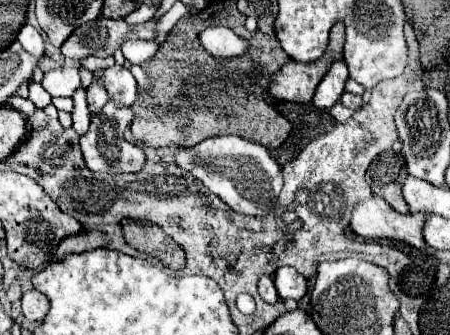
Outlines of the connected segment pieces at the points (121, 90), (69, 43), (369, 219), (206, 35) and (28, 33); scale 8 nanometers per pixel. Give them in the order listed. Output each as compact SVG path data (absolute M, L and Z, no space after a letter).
M115 63L113 67L107 67L103 73L103 81L105 81L105 89L109 91L109 95L119 97L125 103L133 103L137 97L137 81L131 75L131 71L119 63Z
M99 17L91 23L77 27L61 47L65 59L85 59L89 55L109 57L113 55L125 39L145 39L151 41L157 37L159 19L151 19L141 25L129 25L125 19Z
M377 195L363 199L355 205L349 227L363 239L397 239L413 247L425 247L423 241L425 215L401 215L387 201Z
M207 27L199 39L213 57L237 57L247 49L247 41L227 27Z
M25 25L21 29L21 35L19 35L17 41L23 45L25 51L29 51L29 53L33 53L37 57L45 53L45 39L43 39L41 31L37 31L33 25Z

